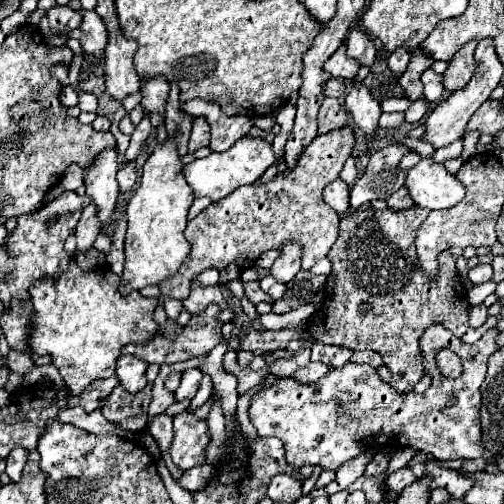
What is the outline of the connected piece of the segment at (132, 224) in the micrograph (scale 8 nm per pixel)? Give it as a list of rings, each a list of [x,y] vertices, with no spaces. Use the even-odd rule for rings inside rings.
[[[172,140],[158,144],[142,168],[142,182],[126,208],[126,262],[120,294],[130,294],[132,290],[142,290],[146,286],[164,282],[178,272],[184,258],[190,254],[190,242],[186,242],[184,238],[184,228],[186,214],[190,210],[190,204],[194,202],[194,194],[180,170],[180,156]]]

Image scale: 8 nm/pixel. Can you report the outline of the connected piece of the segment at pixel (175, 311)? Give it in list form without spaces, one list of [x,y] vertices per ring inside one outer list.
[[[167,298],[164,301],[164,310],[169,319],[175,320],[183,309],[182,301]]]

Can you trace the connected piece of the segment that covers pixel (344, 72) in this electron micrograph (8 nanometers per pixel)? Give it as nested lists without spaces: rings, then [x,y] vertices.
[[[342,44],[342,46],[328,58],[328,62],[324,64],[324,70],[330,72],[330,74],[336,76],[336,78],[354,78],[356,72],[358,72],[358,68],[360,68],[358,60],[354,60],[354,58],[348,60],[348,56],[346,56],[346,46],[344,46],[344,44]]]

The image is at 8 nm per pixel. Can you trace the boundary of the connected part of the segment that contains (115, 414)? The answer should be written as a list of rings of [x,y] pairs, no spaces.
[[[120,384],[112,390],[110,398],[106,398],[106,406],[102,406],[102,414],[110,420],[120,424],[124,430],[142,432],[148,420],[148,406],[152,398],[152,384],[144,390],[130,394]]]

